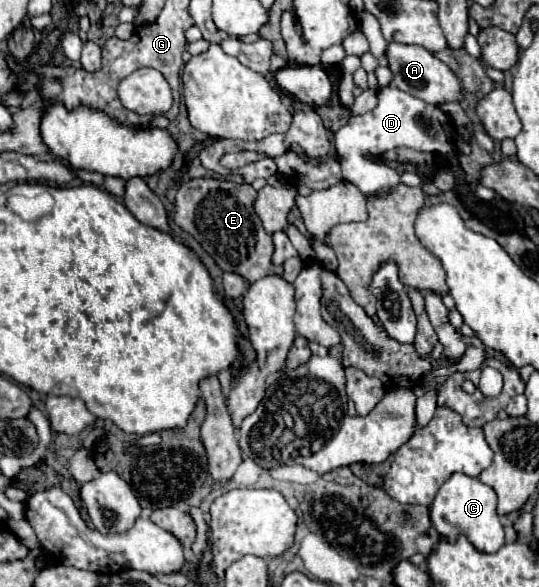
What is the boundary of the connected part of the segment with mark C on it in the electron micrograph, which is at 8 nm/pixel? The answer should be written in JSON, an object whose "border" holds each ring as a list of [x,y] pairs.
{"border":[[[454,473],[436,493],[434,503],[430,505],[430,517],[438,533],[446,535],[450,541],[454,541],[458,535],[466,535],[476,549],[494,553],[504,545],[504,529],[496,513],[496,501],[496,491],[490,485],[482,483],[480,477]]]}

